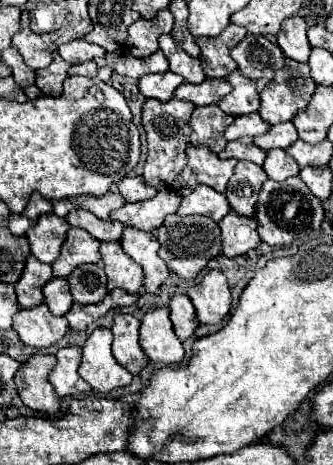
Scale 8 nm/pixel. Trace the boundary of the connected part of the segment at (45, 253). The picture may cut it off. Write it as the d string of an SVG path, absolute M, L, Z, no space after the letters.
M49 212L49 216L39 216L37 224L27 232L31 254L41 262L51 264L57 260L69 230L69 222L65 218L59 218L55 212Z

